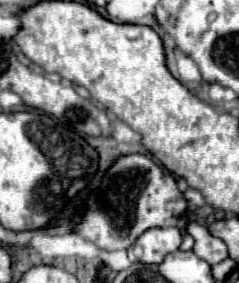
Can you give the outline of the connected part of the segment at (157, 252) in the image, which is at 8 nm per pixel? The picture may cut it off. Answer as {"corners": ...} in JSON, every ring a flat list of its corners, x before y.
{"corners":[[176,226,172,228,152,228,146,230,134,246,128,248,128,258,142,264,158,264,166,254,178,250,182,244,182,234]]}

